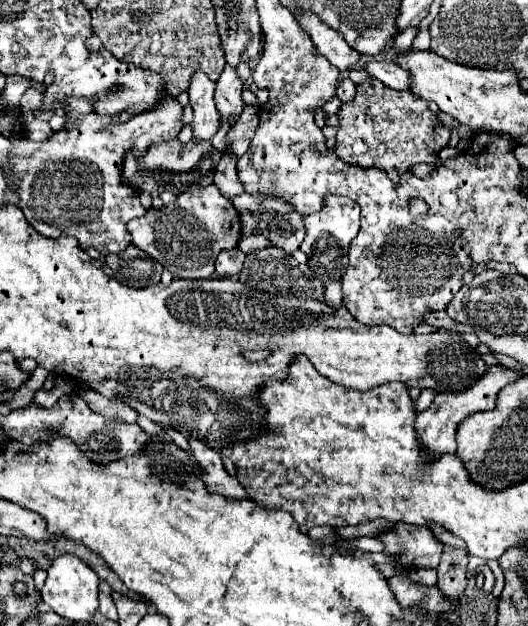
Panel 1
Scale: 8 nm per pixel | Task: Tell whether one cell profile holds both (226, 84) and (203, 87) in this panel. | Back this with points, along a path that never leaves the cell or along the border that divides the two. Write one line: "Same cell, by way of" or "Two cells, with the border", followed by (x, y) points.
Two cells, with the border (216, 82), (214, 98), (217, 104), (217, 109), (219, 109), (219, 113), (221, 113), (223, 121)

